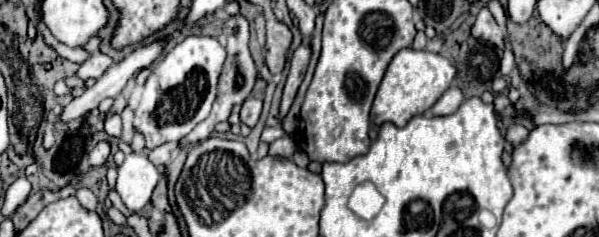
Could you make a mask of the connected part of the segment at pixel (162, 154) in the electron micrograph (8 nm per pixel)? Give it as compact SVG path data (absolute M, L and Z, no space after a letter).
M178 142L162 144L162 146L154 148L154 150L150 150L148 158L150 158L150 162L152 162L154 166L166 166L166 164L172 160L172 154L174 154L176 148L178 148Z

